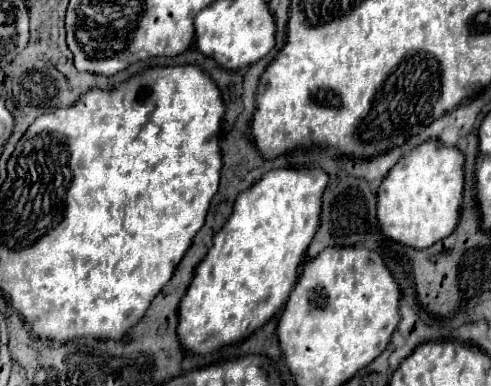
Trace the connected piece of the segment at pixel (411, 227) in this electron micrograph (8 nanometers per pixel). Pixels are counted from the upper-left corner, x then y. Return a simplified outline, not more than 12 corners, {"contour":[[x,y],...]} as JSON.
{"contour":[[428,140],[378,188],[378,226],[428,248],[458,224],[464,154]]}

